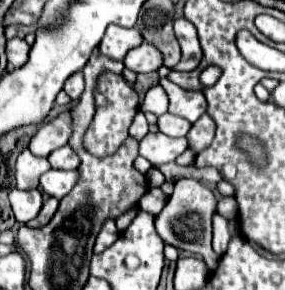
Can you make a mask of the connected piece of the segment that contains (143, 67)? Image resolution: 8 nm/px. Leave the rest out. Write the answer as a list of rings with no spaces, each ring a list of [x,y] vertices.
[[[143,43],[141,47],[135,47],[133,51],[129,51],[123,63],[127,69],[135,73],[151,73],[161,67],[161,53],[153,45]]]

